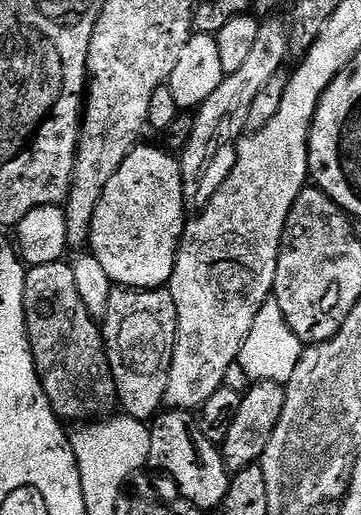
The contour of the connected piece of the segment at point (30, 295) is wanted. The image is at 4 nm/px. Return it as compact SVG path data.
M69 262L36 264L27 270L24 281L24 317L42 388L59 419L70 425L78 425L83 421L102 421L113 416L119 406L118 390L106 356L106 342L102 339L99 320L88 313L84 300L76 289L76 273Z

